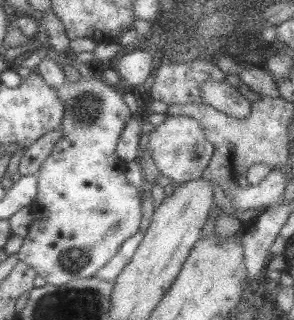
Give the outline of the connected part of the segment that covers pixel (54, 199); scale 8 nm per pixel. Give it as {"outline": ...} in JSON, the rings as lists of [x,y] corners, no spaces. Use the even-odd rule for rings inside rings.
{"outline":[[[48,55],[43,56],[35,71],[63,101],[64,113],[59,128],[63,130],[63,136],[53,145],[37,172],[36,196],[31,209],[33,220],[16,254],[18,261],[31,266],[45,283],[61,286],[74,278],[93,277],[119,251],[121,244],[140,230],[140,192],[125,179],[124,162],[115,154],[117,139],[132,112],[123,103],[119,88],[115,89],[95,76],[69,82],[62,66]]]}

